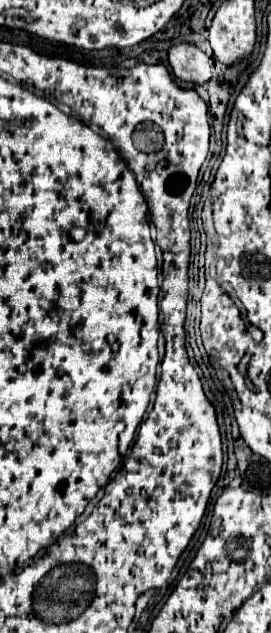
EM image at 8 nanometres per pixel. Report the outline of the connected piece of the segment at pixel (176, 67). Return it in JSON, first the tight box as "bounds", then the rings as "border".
{"bounds":[169,44,211,84],"border":[[[177,44],[169,50],[169,66],[177,80],[205,84],[211,80],[209,56],[193,44]]]}

